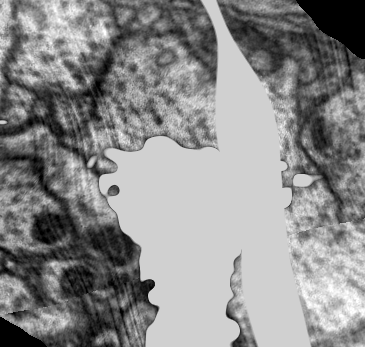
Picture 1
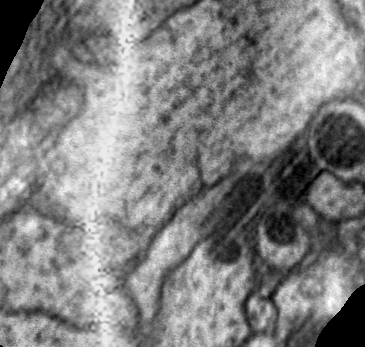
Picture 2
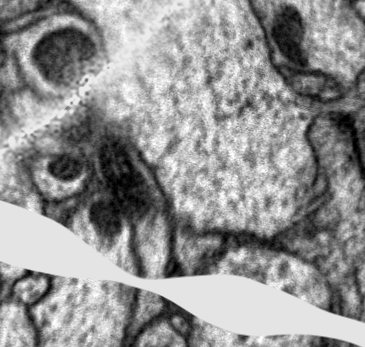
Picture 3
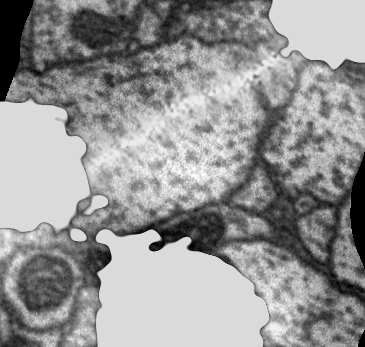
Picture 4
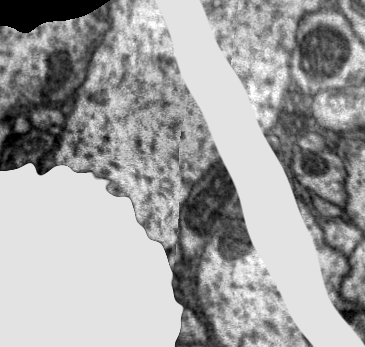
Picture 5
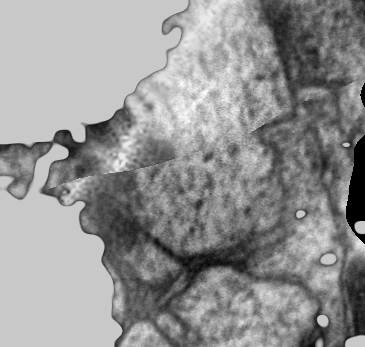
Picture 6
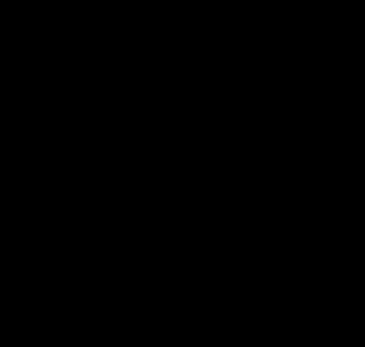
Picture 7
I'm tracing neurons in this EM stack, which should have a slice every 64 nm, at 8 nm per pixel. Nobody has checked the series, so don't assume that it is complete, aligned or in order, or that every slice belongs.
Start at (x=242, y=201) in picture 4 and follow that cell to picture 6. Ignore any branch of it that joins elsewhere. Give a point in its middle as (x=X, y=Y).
(x=155, y=267)

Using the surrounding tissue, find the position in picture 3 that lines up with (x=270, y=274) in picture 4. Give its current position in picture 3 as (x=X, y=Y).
(x=107, y=301)

